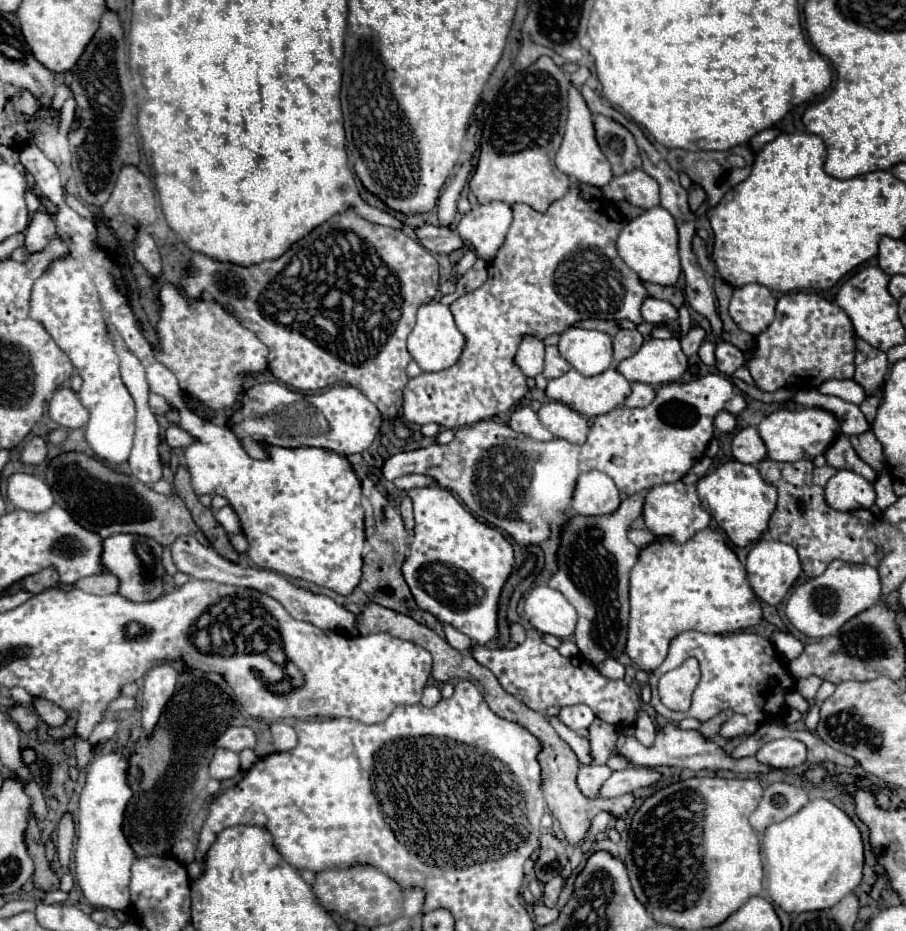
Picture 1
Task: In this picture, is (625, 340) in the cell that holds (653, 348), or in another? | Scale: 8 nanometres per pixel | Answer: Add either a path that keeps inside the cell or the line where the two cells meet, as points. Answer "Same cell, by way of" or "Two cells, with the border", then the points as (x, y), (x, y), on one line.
Two cells, with the border (616, 363), (622, 362), (622, 359), (627, 359), (634, 355), (634, 353), (637, 353), (646, 338)

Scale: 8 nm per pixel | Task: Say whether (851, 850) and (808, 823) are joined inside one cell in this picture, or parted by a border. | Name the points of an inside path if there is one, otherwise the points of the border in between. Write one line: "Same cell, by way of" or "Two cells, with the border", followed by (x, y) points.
Same cell, by way of (842, 852)

